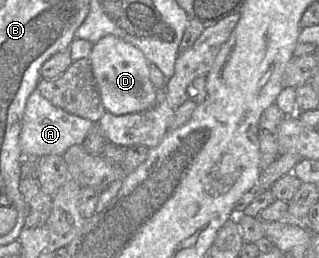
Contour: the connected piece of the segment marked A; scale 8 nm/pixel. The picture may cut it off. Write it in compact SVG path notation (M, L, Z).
M35 89L26 102L19 135L19 145L25 158L39 158L44 155L63 156L69 147L82 145L86 135L94 125L95 123L89 119L71 114L54 106Z

